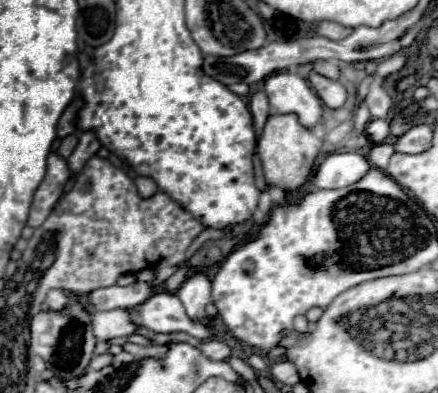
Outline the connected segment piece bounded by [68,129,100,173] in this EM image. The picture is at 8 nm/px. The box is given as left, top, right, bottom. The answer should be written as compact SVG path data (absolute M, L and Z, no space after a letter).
M90 129L90 131L82 131L80 137L78 137L78 145L74 149L74 153L68 157L68 165L72 169L72 173L80 173L82 165L92 157L96 155L100 149L100 141L96 137L96 133Z

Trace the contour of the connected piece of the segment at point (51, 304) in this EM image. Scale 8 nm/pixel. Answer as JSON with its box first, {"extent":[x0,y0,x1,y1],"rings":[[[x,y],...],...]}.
{"extent":[46,289,70,311],"rings":[[[54,289],[54,291],[50,291],[48,297],[46,297],[46,305],[48,305],[48,309],[52,309],[52,311],[62,311],[62,309],[66,309],[66,305],[70,305],[70,299],[68,299],[68,295],[66,295],[64,291]]]}

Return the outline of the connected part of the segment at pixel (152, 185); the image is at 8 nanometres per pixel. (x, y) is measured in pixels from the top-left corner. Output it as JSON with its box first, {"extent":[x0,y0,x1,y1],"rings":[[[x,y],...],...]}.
{"extent":[134,175,158,197],"rings":[[[138,175],[134,181],[136,181],[138,193],[140,193],[142,197],[150,197],[150,193],[156,193],[156,189],[158,189],[156,181],[150,179],[150,177],[142,177],[142,175]]]}

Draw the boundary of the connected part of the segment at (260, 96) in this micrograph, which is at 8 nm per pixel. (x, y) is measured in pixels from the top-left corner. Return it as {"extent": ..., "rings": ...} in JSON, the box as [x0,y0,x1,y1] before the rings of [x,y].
{"extent":[249,90,270,135],"rings":[[[257,90],[252,93],[249,109],[250,113],[252,113],[252,119],[254,119],[254,131],[256,131],[256,135],[260,135],[262,133],[262,127],[264,127],[264,121],[270,115],[270,103],[266,105],[264,91]]]}

